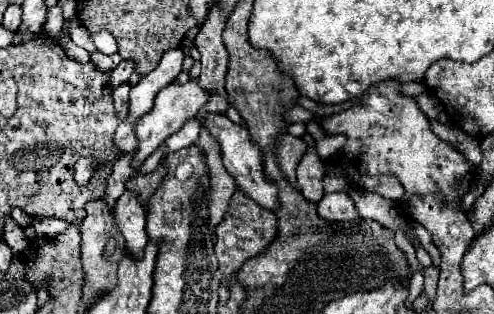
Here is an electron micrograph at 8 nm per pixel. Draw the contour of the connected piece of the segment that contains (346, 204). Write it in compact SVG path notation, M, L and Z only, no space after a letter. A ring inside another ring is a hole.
M346 192L324 194L324 198L318 202L318 214L326 220L338 220L338 222L360 218L352 198Z

